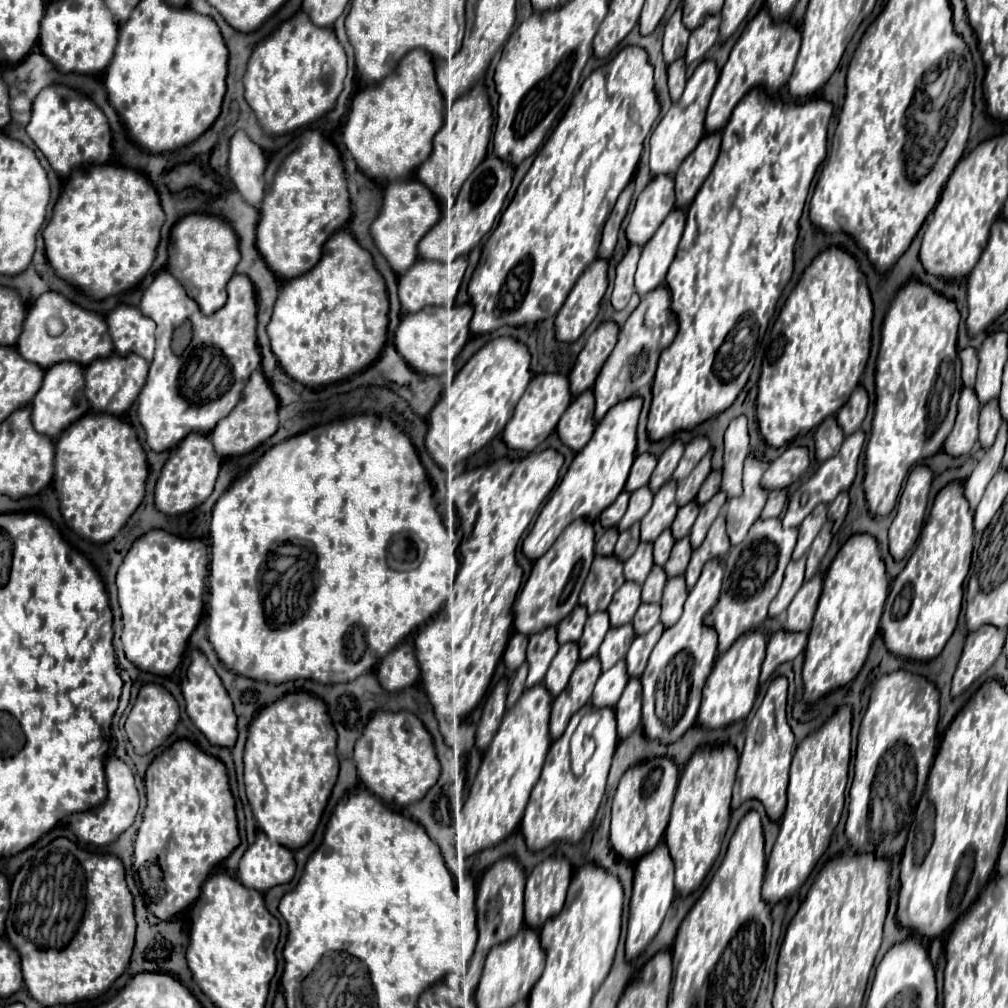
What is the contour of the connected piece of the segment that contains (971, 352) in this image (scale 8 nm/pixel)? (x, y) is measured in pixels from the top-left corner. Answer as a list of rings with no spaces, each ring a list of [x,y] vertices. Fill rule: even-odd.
[[[962,348],[958,352],[960,360],[962,360],[962,382],[964,386],[970,386],[974,388],[974,382],[976,382],[976,368],[978,368],[978,356],[976,356],[976,350],[974,348]]]

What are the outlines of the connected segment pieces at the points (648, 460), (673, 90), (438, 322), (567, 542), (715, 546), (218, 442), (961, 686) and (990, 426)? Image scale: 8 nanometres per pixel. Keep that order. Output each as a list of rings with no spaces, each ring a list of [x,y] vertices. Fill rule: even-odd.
[[[638,454],[634,464],[632,464],[632,472],[628,476],[628,484],[626,484],[626,490],[628,492],[634,492],[638,490],[640,486],[644,486],[652,474],[652,470],[656,468],[656,456],[654,454]]]
[[[680,58],[668,66],[668,88],[674,102],[680,98],[684,84],[686,84],[686,66],[684,66],[684,58]]]
[[[452,304],[452,308],[424,308],[424,312],[404,314],[394,338],[396,350],[410,368],[426,374],[441,374],[437,376],[442,378],[442,386],[450,386],[457,373],[454,358],[470,338],[468,324],[472,314],[472,304]]]
[[[576,520],[552,548],[534,562],[530,578],[526,580],[520,596],[514,604],[514,628],[522,634],[534,634],[548,626],[558,626],[558,622],[570,614],[578,604],[578,594],[584,584],[584,578],[590,570],[594,558],[594,528],[588,520]],[[568,584],[568,592],[562,592]]]
[[[720,514],[720,516],[714,520],[712,528],[708,530],[708,534],[706,534],[702,546],[692,552],[690,564],[688,564],[686,572],[684,572],[684,576],[686,576],[686,586],[692,588],[692,586],[696,584],[696,580],[698,580],[698,576],[700,576],[702,566],[704,566],[710,558],[716,558],[716,556],[718,556],[718,558],[724,558],[726,552],[728,552],[728,548],[730,548],[730,540],[728,540],[728,536],[726,536],[726,520],[724,520],[724,514]]]
[[[258,368],[256,372],[252,372],[248,384],[244,386],[242,398],[236,404],[236,408],[224,416],[224,420],[220,420],[216,424],[216,428],[210,432],[210,440],[218,452],[218,456],[240,456],[246,454],[250,450],[254,450],[258,444],[262,444],[266,438],[270,438],[276,430],[278,430],[278,398],[272,392],[264,372]]]
[[[984,624],[966,636],[962,658],[952,678],[952,696],[962,694],[978,676],[982,676],[1002,652],[1006,630]]]
[[[990,400],[980,410],[980,444],[984,448],[992,446],[1000,422],[1002,422],[1002,416],[998,410],[998,400]]]

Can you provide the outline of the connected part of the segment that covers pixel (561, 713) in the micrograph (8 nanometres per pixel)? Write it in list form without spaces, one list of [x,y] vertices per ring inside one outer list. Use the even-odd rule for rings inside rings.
[[[596,656],[578,662],[576,672],[572,672],[572,680],[568,682],[568,688],[552,702],[552,718],[550,718],[550,736],[552,740],[560,738],[564,728],[568,726],[568,720],[574,712],[578,712],[592,696],[592,688],[602,674],[600,662]]]

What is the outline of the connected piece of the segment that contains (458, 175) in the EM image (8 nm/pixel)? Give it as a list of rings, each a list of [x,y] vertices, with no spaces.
[[[476,84],[468,96],[460,96],[452,108],[444,110],[444,124],[434,136],[434,146],[430,156],[418,166],[418,180],[424,182],[440,204],[452,206],[460,186],[474,172],[474,168],[484,160],[486,148],[492,134],[492,108],[488,102],[486,86]]]

